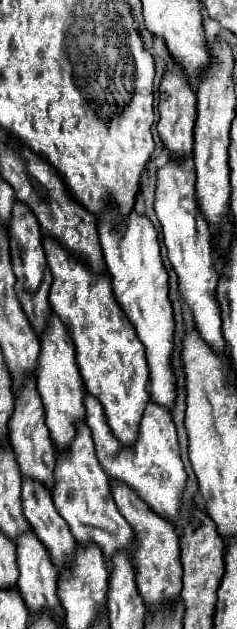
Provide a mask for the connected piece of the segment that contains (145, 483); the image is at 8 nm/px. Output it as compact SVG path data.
M90 393L84 395L84 407L86 407L86 425L92 429L92 439L96 445L96 455L98 461L102 463L102 469L106 475L112 479L124 481L128 487L132 487L148 505L154 513L158 513L164 519L174 519L180 509L180 497L186 485L186 471L180 461L178 453L178 439L176 439L176 427L172 423L170 411L166 407L160 407L154 401L148 401L140 427L138 427L138 437L132 445L122 445L112 429L106 423L102 405L98 399Z

